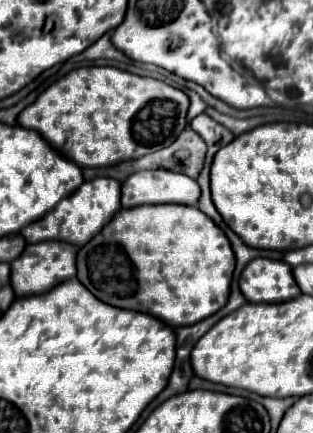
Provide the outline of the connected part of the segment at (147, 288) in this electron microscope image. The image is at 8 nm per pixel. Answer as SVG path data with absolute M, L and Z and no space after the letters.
M182 204L120 208L76 256L76 278L98 300L146 312L172 328L192 326L218 312L230 294L234 256L228 238L204 212Z

